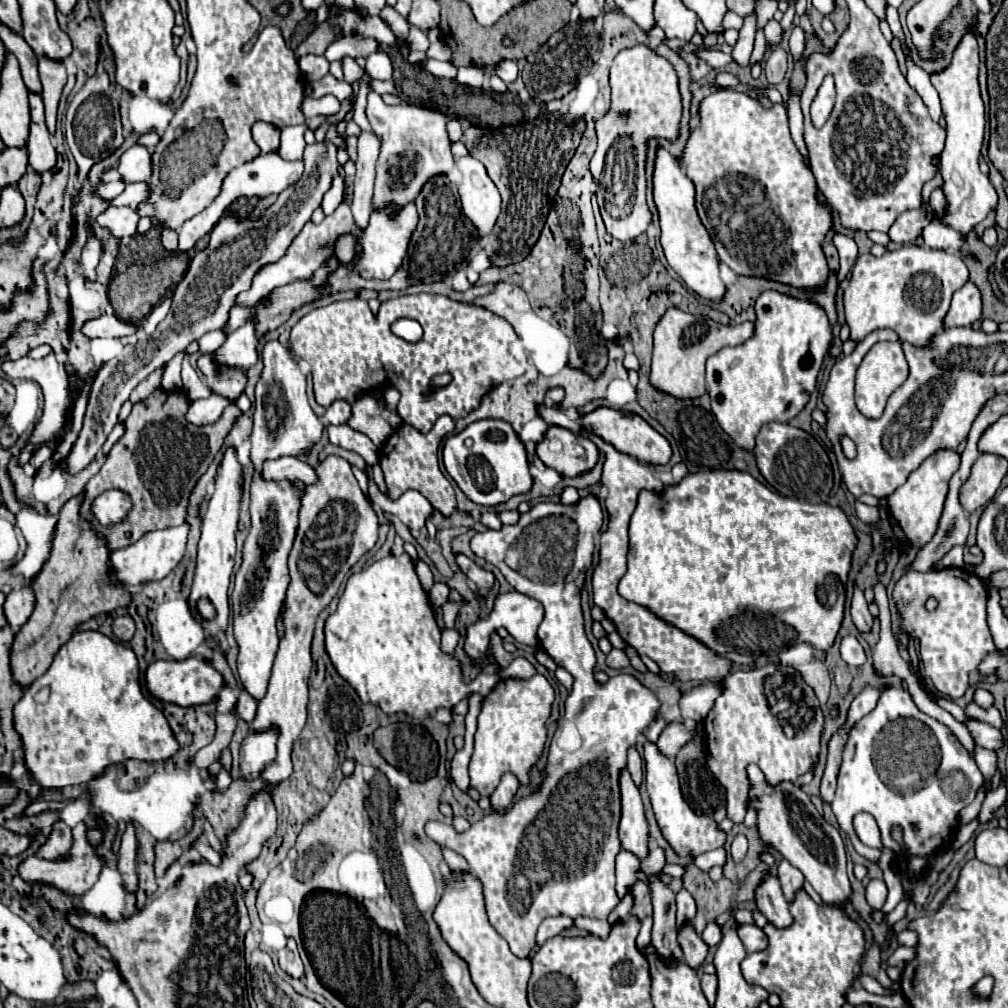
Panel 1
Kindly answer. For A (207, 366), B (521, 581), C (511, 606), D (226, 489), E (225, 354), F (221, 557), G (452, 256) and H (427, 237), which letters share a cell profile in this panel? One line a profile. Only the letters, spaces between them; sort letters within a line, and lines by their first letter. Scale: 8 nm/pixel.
A
B
C
D F
E
G H

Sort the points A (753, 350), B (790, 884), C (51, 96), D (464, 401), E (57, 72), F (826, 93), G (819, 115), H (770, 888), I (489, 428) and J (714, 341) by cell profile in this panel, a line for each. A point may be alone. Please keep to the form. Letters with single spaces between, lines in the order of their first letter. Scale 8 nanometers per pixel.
A
B
C E
D
F G
H
I
J

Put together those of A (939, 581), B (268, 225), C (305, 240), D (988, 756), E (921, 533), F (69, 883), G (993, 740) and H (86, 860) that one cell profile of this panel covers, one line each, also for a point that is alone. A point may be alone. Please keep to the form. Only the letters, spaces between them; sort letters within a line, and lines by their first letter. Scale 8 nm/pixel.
A
B
C
D
E
F H
G

